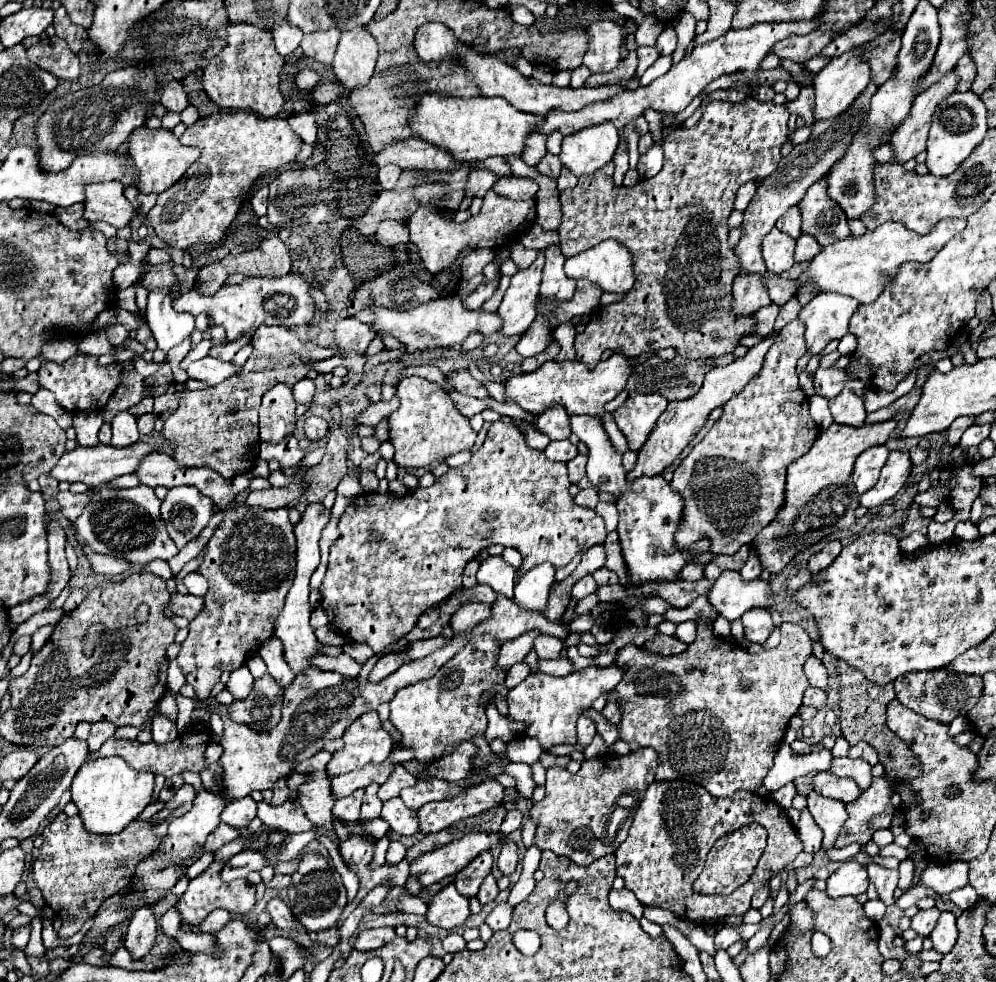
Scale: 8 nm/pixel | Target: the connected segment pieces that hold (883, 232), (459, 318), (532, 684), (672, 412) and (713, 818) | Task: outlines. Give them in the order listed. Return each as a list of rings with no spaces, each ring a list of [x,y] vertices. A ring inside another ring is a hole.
[[[942,219],[932,227],[928,235],[916,235],[902,223],[888,221],[874,231],[868,231],[862,237],[850,235],[848,239],[842,239],[824,247],[822,253],[810,261],[810,269],[798,281],[802,285],[806,285],[808,281],[814,281],[822,293],[834,291],[834,293],[854,297],[860,303],[872,303],[884,291],[886,281],[888,279],[892,281],[896,277],[898,267],[902,263],[906,261],[928,263],[956,233],[958,231],[952,231],[952,219]]]
[[[452,295],[452,297],[442,297],[432,303],[424,303],[412,311],[388,311],[382,307],[372,307],[370,309],[376,313],[376,323],[372,325],[374,331],[384,331],[390,333],[392,337],[400,339],[402,345],[408,347],[408,351],[424,351],[424,349],[434,349],[434,347],[452,347],[460,345],[466,341],[470,333],[482,333],[484,337],[494,335],[502,327],[502,319],[496,313],[488,311],[472,311],[462,305],[462,301]]]
[[[616,663],[608,667],[590,665],[566,677],[530,673],[518,687],[510,689],[508,693],[508,705],[510,705],[508,719],[528,723],[530,727],[526,735],[536,737],[542,743],[542,749],[550,749],[562,743],[574,745],[576,743],[576,721],[580,717],[580,711],[590,707],[592,701],[598,699],[602,693],[614,691],[622,675],[624,675],[624,669],[620,669]]]
[[[776,335],[766,337],[762,343],[754,345],[746,357],[736,359],[734,363],[726,365],[726,367],[714,367],[714,371],[710,371],[704,379],[702,389],[686,401],[670,401],[666,411],[660,417],[660,423],[656,427],[656,431],[652,431],[652,435],[648,437],[648,443],[644,443],[644,447],[638,451],[638,461],[636,467],[632,471],[626,473],[626,481],[632,483],[642,475],[660,475],[666,467],[670,467],[674,463],[674,459],[684,451],[684,447],[698,435],[698,431],[704,427],[704,419],[708,419],[708,415],[712,413],[712,409],[724,405],[728,399],[732,399],[736,393],[740,393],[744,389],[744,385],[758,375],[764,355],[768,351],[768,347],[772,345],[770,341],[776,339]]]
[[[654,781],[642,803],[636,809],[628,839],[616,849],[616,873],[624,879],[642,905],[652,905],[672,911],[680,919],[692,923],[709,923],[710,920],[744,915],[750,909],[752,895],[790,864],[803,851],[802,841],[790,823],[786,811],[772,799],[760,797],[750,791],[736,791],[730,797],[718,799],[704,787],[688,781]],[[758,823],[768,831],[768,845],[760,857],[752,879],[732,895],[700,895],[692,891],[692,883],[704,867],[704,859],[712,845],[726,833],[744,825]]]

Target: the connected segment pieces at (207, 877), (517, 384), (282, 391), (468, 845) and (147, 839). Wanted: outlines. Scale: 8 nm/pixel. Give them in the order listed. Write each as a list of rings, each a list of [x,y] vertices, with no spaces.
[[[214,861],[204,873],[200,873],[196,879],[190,881],[188,891],[178,899],[178,905],[176,907],[180,909],[182,921],[192,923],[194,925],[194,933],[198,931],[198,925],[204,921],[204,917],[210,911],[214,911],[214,909],[226,909],[234,917],[244,919],[244,917],[248,917],[248,913],[252,911],[252,907],[256,903],[256,899],[254,899],[256,887],[248,879],[234,879],[234,881],[220,879],[220,871],[224,869],[224,865],[226,865],[226,861]]]
[[[614,353],[608,361],[600,361],[594,369],[588,369],[580,361],[564,361],[564,363],[546,361],[544,365],[540,365],[532,373],[506,377],[506,381],[504,381],[504,401],[512,401],[512,403],[520,405],[524,411],[534,413],[534,415],[544,411],[544,407],[552,405],[554,401],[558,401],[558,403],[562,401],[570,415],[580,415],[580,413],[598,415],[604,421],[604,429],[608,431],[612,445],[620,453],[624,453],[628,449],[626,447],[626,439],[620,433],[620,429],[616,427],[612,413],[608,413],[604,409],[604,405],[608,401],[612,401],[626,387],[626,381],[632,375],[634,367],[636,367],[634,359],[626,357],[624,353]]]
[[[280,383],[272,387],[260,405],[260,439],[266,443],[278,443],[296,425],[296,401],[292,387]]]
[[[468,833],[458,841],[428,851],[410,863],[410,877],[416,877],[420,885],[432,885],[464,869],[476,855],[490,851],[498,845],[496,833]]]
[[[192,803],[178,805],[178,809],[158,825],[150,825],[150,821],[134,821],[116,835],[90,833],[86,831],[78,815],[68,817],[64,813],[58,813],[34,839],[34,845],[40,849],[40,857],[32,867],[34,881],[42,891],[44,901],[62,919],[62,929],[58,931],[58,935],[66,939],[78,933],[82,925],[96,915],[98,907],[108,897],[120,893],[132,879],[140,859],[144,859],[144,855],[152,855],[152,851],[160,847],[160,839],[164,839],[168,823],[188,813],[190,807]]]

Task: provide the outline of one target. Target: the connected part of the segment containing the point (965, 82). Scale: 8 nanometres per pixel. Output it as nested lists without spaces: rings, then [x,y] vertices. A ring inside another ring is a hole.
[[[970,55],[960,57],[960,61],[956,63],[956,71],[958,71],[958,87],[956,91],[970,91],[970,85],[976,77],[976,67],[970,59]]]

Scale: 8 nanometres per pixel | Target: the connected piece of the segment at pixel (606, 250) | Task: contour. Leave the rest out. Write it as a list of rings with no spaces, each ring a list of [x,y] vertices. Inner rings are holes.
[[[604,241],[592,249],[586,249],[570,259],[566,259],[564,271],[568,277],[572,279],[590,279],[592,283],[600,285],[602,291],[610,291],[610,293],[626,293],[636,277],[634,277],[634,269],[632,269],[634,261],[632,261],[632,253],[628,251],[628,247],[620,241]]]

